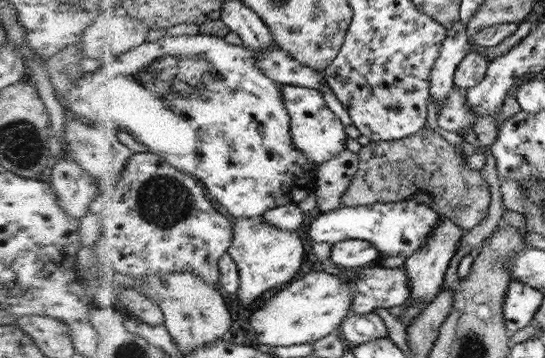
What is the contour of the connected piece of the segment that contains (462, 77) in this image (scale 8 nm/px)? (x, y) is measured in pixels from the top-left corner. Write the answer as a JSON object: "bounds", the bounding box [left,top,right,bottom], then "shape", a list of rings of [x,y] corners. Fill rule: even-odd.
{"bounds":[454,47,489,89],"shape":[[[472,47],[454,73],[454,85],[457,88],[469,89],[479,86],[486,75],[489,61],[479,47]]]}

